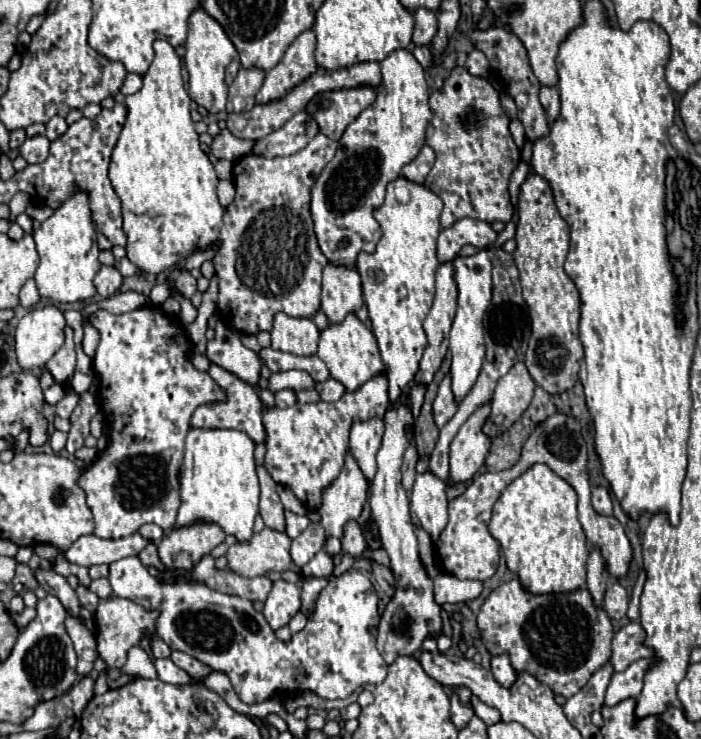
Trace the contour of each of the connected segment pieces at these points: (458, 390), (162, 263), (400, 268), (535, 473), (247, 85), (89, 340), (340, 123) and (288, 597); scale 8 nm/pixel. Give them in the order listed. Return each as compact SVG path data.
M480 249L472 257L454 259L454 267L456 267L454 277L458 285L458 311L450 331L450 353L452 353L450 375L452 375L452 393L456 403L460 403L476 383L486 355L482 317L488 311L492 299L492 263L490 263L492 253L494 253L492 249Z
M156 41L156 43L154 43L154 51L156 51L156 57L154 57L154 61L152 61L148 73L144 75L144 85L142 85L142 89L140 89L138 93L134 93L134 95L120 95L120 93L114 95L114 101L120 101L120 103L124 103L124 105L128 107L128 117L126 117L126 125L124 125L124 129L122 129L122 133L120 133L120 139L118 139L116 147L114 147L108 177L110 177L110 181L112 181L112 187L114 187L116 195L118 195L120 201L122 201L122 217L124 217L122 229L124 229L124 233L126 233L126 237L128 237L128 241L126 241L126 257L128 257L138 269L142 269L142 271L146 271L146 273L158 275L158 273L162 273L162 271L174 269L180 261L186 259L186 255L190 257L190 255L196 253L198 249L204 249L204 247L208 247L210 243L214 243L214 241L218 239L218 233L220 233L220 227L222 227L224 207L218 203L218 197L216 197L216 185L218 185L216 171L214 171L210 159L206 157L206 153L200 149L198 133L194 131L194 121L190 119L190 97L188 97L188 93L186 93L186 89L184 89L184 81L182 81L182 73L180 73L180 71L182 71L182 61L180 61L180 57L176 55L174 47L172 47L170 43L166 43L166 41Z
M404 177L392 181L386 189L384 205L374 211L382 227L382 239L376 253L358 255L356 269L362 277L362 295L370 313L372 333L386 365L384 375L390 383L390 403L394 403L402 389L414 381L420 357L428 345L422 321L434 299L434 275L438 269L436 239L442 229L440 213L442 199L428 187L410 183Z
M544 463L512 481L494 505L490 533L502 545L506 565L532 595L568 593L584 587L588 541L576 513L578 495Z
M240 69L234 83L230 85L226 111L228 113L250 111L256 105L254 95L256 95L258 87L262 87L264 75L266 73L262 69Z
M86 325L86 329L84 329L84 343L82 343L82 347L84 347L86 355L94 357L94 351L98 347L98 333L90 325Z
M372 87L340 89L330 93L318 93L308 105L306 113L318 123L320 133L338 141L344 129L374 103L376 91Z
M276 581L262 611L272 631L288 625L288 621L298 611L300 611L300 587L286 581Z

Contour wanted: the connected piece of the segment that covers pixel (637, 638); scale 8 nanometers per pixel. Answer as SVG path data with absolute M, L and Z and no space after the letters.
M628 623L614 635L610 663L616 673L624 671L632 661L652 657L652 651L642 645L642 639L644 631L638 623Z

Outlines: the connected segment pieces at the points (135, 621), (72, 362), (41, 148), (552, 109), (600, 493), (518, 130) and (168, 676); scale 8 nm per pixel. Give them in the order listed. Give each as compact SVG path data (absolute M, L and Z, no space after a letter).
M110 597L110 599L100 599L98 609L96 609L96 623L98 623L98 633L96 633L96 649L98 655L108 663L108 667L120 669L126 663L128 649L138 645L144 637L144 629L154 631L154 611L146 611L144 607L138 607L134 601L120 599L120 597Z
M66 325L64 333L66 333L66 341L64 341L62 349L46 363L46 367L50 369L54 379L58 379L60 385L68 385L72 381L72 373L76 369L76 353L74 353L74 341L72 341L72 329Z
M34 135L28 137L22 147L20 147L20 155L28 161L28 163L42 163L48 157L48 149L50 149L50 141L46 135Z
M542 87L540 89L540 103L550 121L556 121L560 115L560 93L556 87Z
M604 487L592 489L592 507L598 515L612 515L612 501Z
M517 118L511 119L509 124L509 130L512 135L512 138L514 139L514 142L516 143L517 147L521 150L526 141L524 127L522 123Z
M156 659L154 667L158 673L158 679L164 683L174 683L174 685L190 683L190 679L186 679L186 675L182 675L182 671L178 671L178 667L174 667L170 659Z

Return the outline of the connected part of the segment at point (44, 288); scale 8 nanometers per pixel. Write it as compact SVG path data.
M78 191L66 199L54 215L34 231L34 241L40 257L34 279L42 297L52 299L54 303L78 303L96 295L92 281L100 269L100 261L98 253L92 253L96 247L96 233L84 191Z

